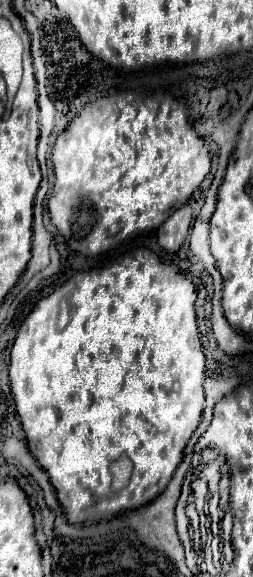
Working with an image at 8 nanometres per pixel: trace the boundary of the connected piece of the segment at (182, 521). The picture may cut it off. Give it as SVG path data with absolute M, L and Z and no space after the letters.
M181 498L181 502L177 502L177 510L175 510L175 516L177 516L177 532L179 532L179 538L183 542L183 546L191 544L191 538L187 534L187 526L189 526L189 518L185 514L185 500Z

